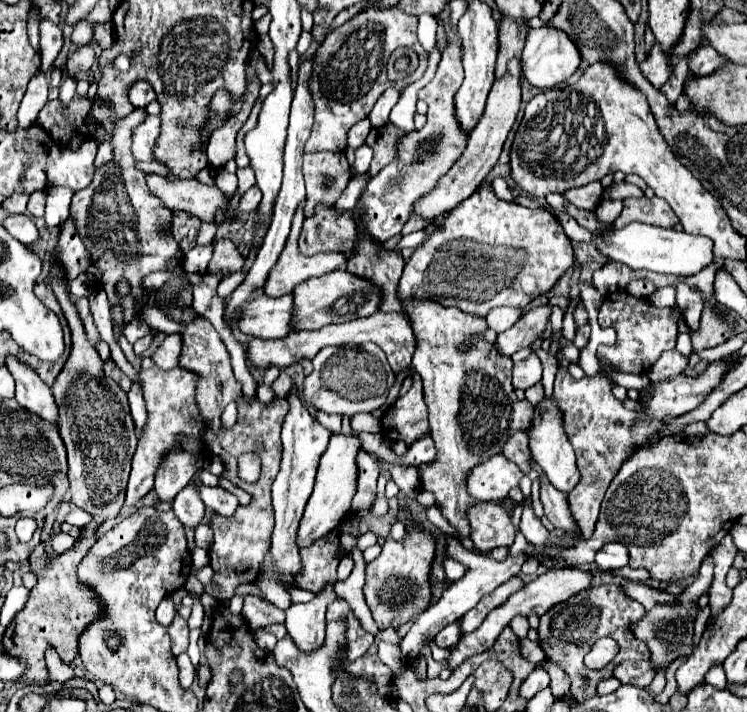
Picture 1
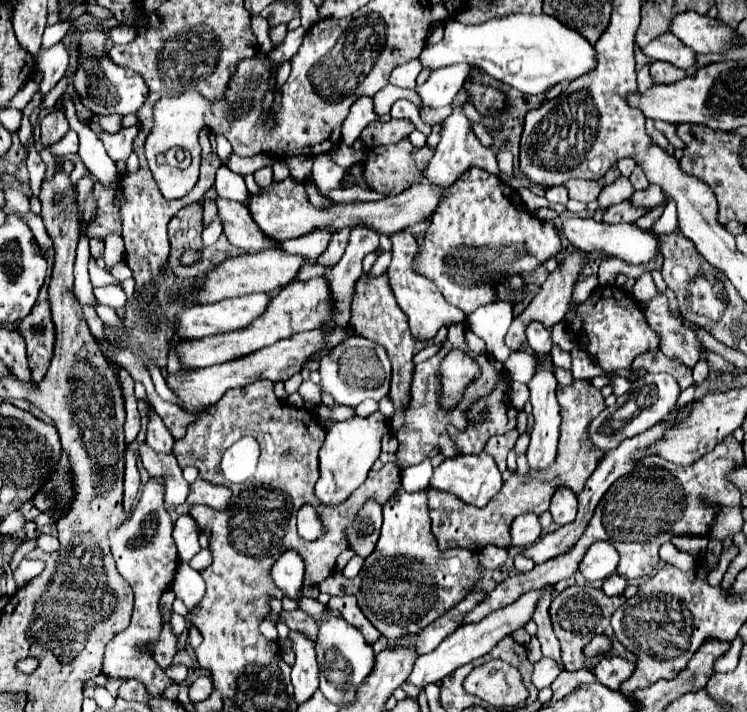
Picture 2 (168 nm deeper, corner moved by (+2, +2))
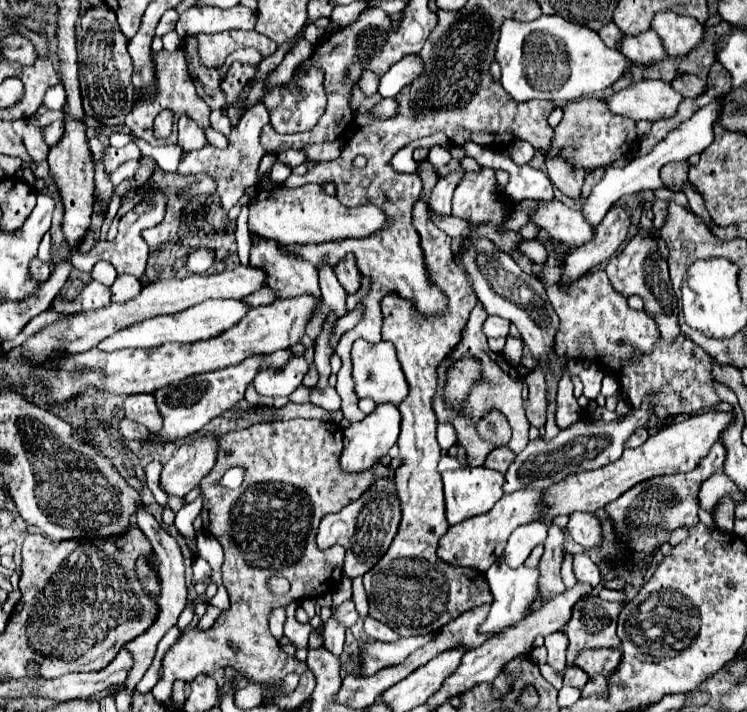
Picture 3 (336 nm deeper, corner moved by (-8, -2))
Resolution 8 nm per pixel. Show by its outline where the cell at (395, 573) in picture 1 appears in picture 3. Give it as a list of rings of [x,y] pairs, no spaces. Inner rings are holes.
[[[423,194],[413,204],[413,228],[421,238],[429,278],[449,298],[449,308],[441,314],[423,314],[411,300],[405,300],[399,294],[387,294],[381,300],[381,336],[383,340],[395,344],[397,358],[409,382],[409,394],[399,404],[403,422],[397,440],[399,454],[405,458],[405,464],[395,470],[395,484],[399,486],[399,498],[403,504],[403,520],[387,554],[371,568],[371,572],[363,576],[363,586],[369,598],[369,616],[389,628],[395,628],[401,636],[423,636],[437,632],[459,614],[481,604],[491,604],[491,590],[487,588],[485,576],[471,568],[455,568],[445,564],[435,554],[439,538],[449,528],[443,516],[443,484],[437,470],[441,456],[441,448],[435,438],[437,416],[433,410],[437,368],[459,344],[469,312],[475,308],[477,300],[471,292],[471,284],[467,284],[467,276],[451,264],[451,238],[431,222]]]

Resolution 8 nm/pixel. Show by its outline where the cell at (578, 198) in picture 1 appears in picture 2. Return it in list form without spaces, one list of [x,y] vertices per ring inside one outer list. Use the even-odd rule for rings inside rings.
[[[557,186],[557,188],[551,188],[551,190],[547,190],[547,200],[549,202],[553,202],[553,204],[567,204],[567,200],[569,200],[569,196],[567,196],[567,188],[565,186]]]

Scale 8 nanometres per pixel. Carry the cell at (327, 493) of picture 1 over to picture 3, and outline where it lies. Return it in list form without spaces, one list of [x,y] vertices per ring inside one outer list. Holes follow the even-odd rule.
[[[377,404],[377,408],[367,414],[361,422],[351,424],[347,430],[343,430],[343,454],[341,454],[341,468],[345,472],[361,472],[369,470],[373,464],[379,462],[379,456],[387,454],[389,448],[397,442],[401,426],[401,414],[395,404]]]

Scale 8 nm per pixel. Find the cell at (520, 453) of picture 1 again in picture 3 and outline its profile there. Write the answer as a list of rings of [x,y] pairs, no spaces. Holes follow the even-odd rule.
[[[501,446],[501,448],[495,448],[495,452],[491,452],[491,456],[487,456],[487,460],[483,464],[485,464],[485,468],[507,472],[507,464],[511,464],[513,458],[515,458],[515,454],[507,452],[505,446]]]

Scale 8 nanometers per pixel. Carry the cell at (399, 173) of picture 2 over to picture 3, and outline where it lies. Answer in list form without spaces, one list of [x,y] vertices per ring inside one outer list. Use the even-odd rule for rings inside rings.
[[[425,160],[425,162],[419,162],[417,174],[419,174],[421,180],[423,180],[423,192],[425,192],[425,200],[427,200],[427,196],[429,196],[431,190],[433,190],[433,186],[437,184],[437,176],[435,176],[435,172],[433,172],[433,166],[431,166],[427,160]]]

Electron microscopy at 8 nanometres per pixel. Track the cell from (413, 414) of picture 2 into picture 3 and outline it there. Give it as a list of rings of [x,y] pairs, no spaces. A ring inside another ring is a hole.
[[[479,304],[473,308],[471,316],[469,316],[469,322],[463,330],[463,338],[459,342],[459,348],[455,348],[455,352],[451,352],[451,356],[447,360],[443,360],[443,364],[439,366],[439,392],[435,394],[435,412],[437,412],[437,418],[439,422],[445,422],[449,420],[455,430],[457,430],[457,444],[461,444],[465,450],[467,450],[467,462],[469,466],[481,466],[483,460],[489,456],[489,452],[495,450],[495,444],[493,442],[487,442],[483,438],[479,438],[477,430],[475,430],[475,422],[479,418],[483,418],[484,415],[489,414],[491,410],[497,410],[501,412],[509,424],[511,424],[511,440],[507,442],[507,448],[511,452],[519,452],[519,448],[525,448],[527,442],[529,442],[529,424],[527,424],[527,418],[523,416],[523,398],[521,398],[521,376],[517,374],[517,370],[513,370],[511,364],[507,364],[503,360],[503,356],[499,354],[499,358],[489,350],[487,346],[487,338],[483,334],[483,322],[487,318],[487,312],[483,312],[483,308],[479,308]],[[465,354],[473,354],[481,364],[481,372],[483,372],[483,378],[477,382],[477,385],[471,391],[468,399],[465,401],[463,406],[463,412],[457,412],[453,410],[451,406],[445,404],[445,398],[443,398],[443,390],[445,390],[446,384],[446,372],[455,365],[457,360],[461,360]]]

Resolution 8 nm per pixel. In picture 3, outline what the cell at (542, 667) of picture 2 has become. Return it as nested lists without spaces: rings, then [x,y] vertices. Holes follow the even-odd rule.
[[[553,632],[545,638],[545,648],[549,652],[547,664],[559,672],[565,672],[565,650],[567,650],[569,638],[565,632]]]

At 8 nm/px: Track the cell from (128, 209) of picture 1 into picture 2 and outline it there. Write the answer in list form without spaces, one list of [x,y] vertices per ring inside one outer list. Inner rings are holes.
[[[99,180],[93,188],[93,200],[97,204],[97,214],[89,222],[87,236],[105,240],[111,232],[121,232],[121,204],[125,202],[123,186],[115,180],[109,186],[103,186]]]

